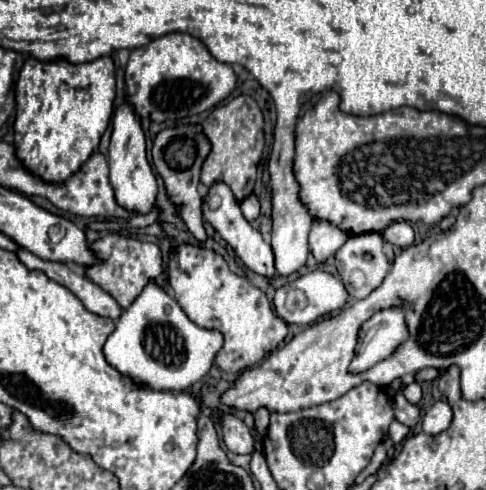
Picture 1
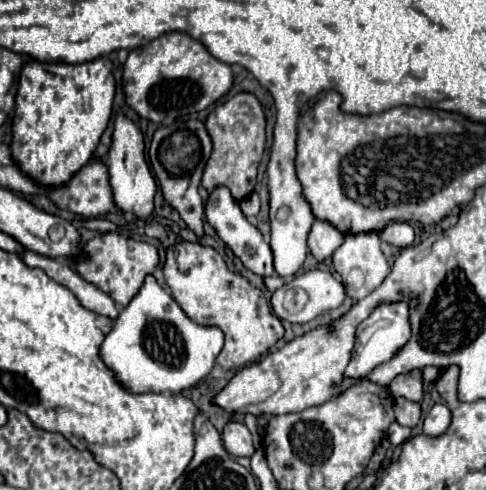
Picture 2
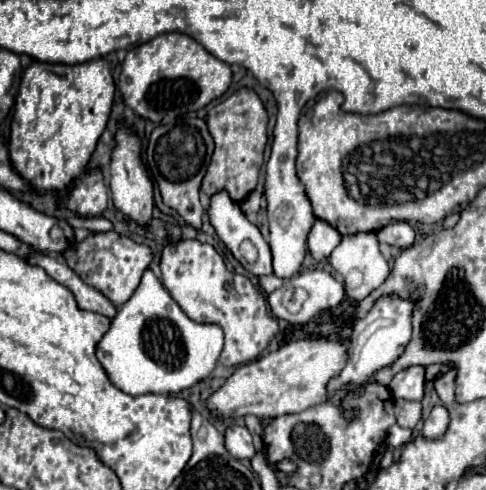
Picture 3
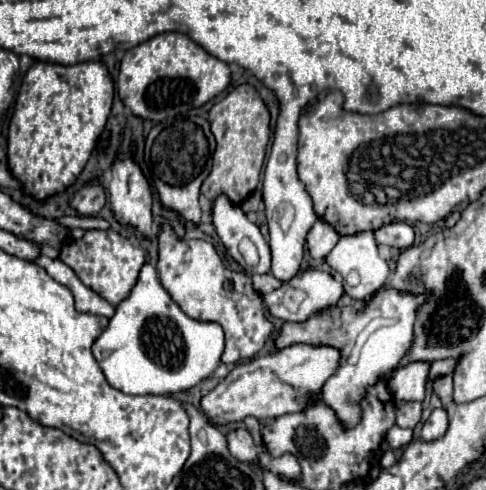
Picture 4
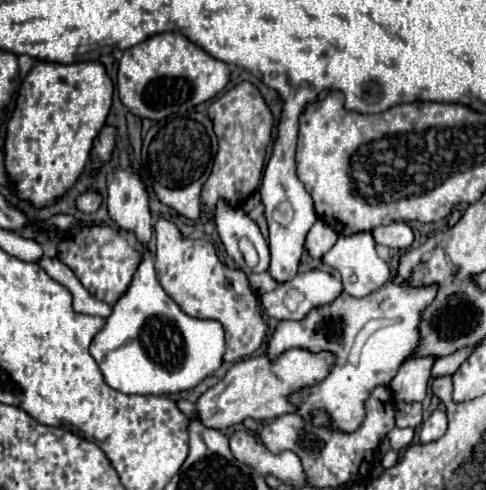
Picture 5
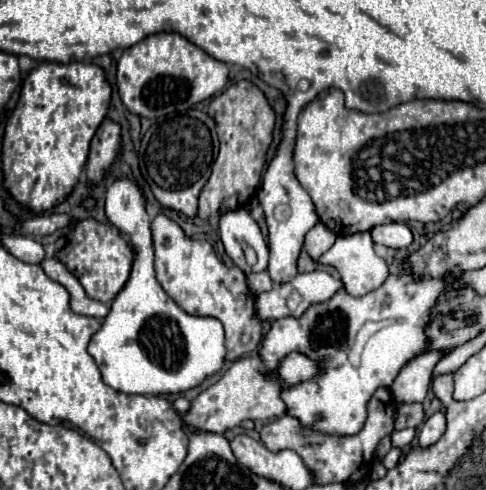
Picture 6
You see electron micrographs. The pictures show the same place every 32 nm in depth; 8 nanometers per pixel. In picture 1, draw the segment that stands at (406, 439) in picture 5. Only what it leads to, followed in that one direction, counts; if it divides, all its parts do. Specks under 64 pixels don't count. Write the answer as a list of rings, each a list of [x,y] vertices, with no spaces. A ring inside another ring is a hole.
[[[394,420],[394,422],[392,422],[392,426],[390,426],[390,438],[394,440],[394,444],[402,442],[402,440],[408,436],[408,432],[410,432],[410,428],[408,428],[406,424],[398,422],[398,420]]]

